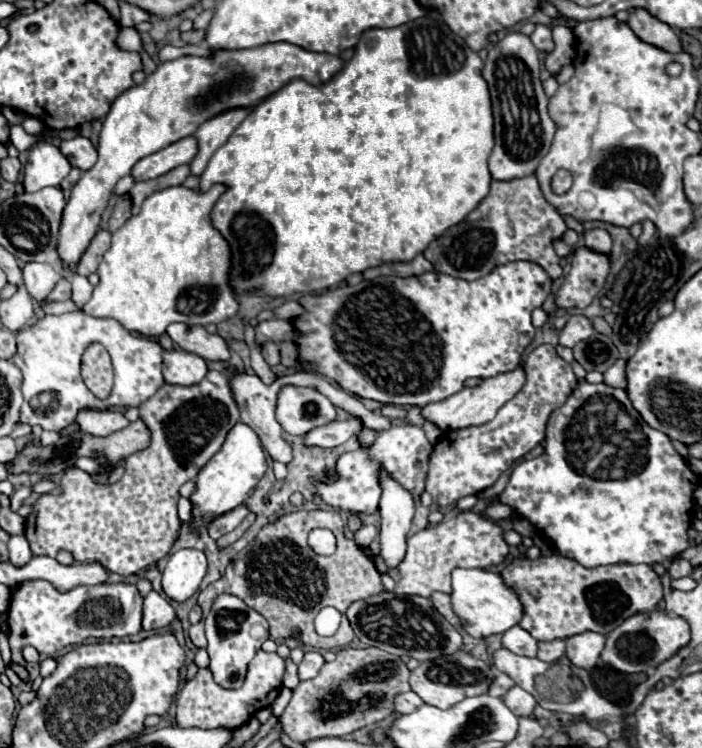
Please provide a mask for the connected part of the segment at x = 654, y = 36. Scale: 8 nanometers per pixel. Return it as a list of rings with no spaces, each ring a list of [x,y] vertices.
[[[633,9],[627,25],[635,31],[635,35],[643,41],[649,41],[651,45],[657,45],[659,49],[665,49],[669,53],[681,51],[681,39],[675,29],[671,29],[667,23],[653,17],[647,9]]]

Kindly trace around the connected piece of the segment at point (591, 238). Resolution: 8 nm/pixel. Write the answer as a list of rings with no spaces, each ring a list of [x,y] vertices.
[[[601,227],[585,231],[583,241],[585,241],[585,247],[597,249],[599,253],[609,253],[611,251],[611,235]]]

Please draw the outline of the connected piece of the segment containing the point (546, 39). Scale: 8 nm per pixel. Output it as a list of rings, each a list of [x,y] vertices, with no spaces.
[[[537,25],[537,29],[531,33],[531,41],[539,51],[545,51],[545,53],[553,51],[553,47],[555,47],[553,37],[551,37],[551,27],[547,27],[547,25]]]

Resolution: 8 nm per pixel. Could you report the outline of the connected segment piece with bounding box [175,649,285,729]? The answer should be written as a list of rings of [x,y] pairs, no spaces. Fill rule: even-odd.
[[[261,649],[251,659],[245,681],[239,689],[223,689],[221,685],[215,683],[213,673],[209,669],[199,669],[197,675],[183,685],[177,697],[177,713],[175,713],[177,727],[237,729],[245,725],[259,709],[271,707],[271,703],[275,701],[275,697],[283,687],[283,673],[285,673],[285,661],[277,653],[265,653]]]

